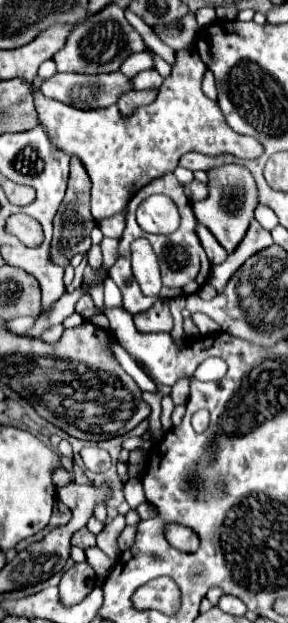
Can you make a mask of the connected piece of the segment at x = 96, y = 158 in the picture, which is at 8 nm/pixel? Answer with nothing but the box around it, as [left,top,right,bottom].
[33,49,263,221]

